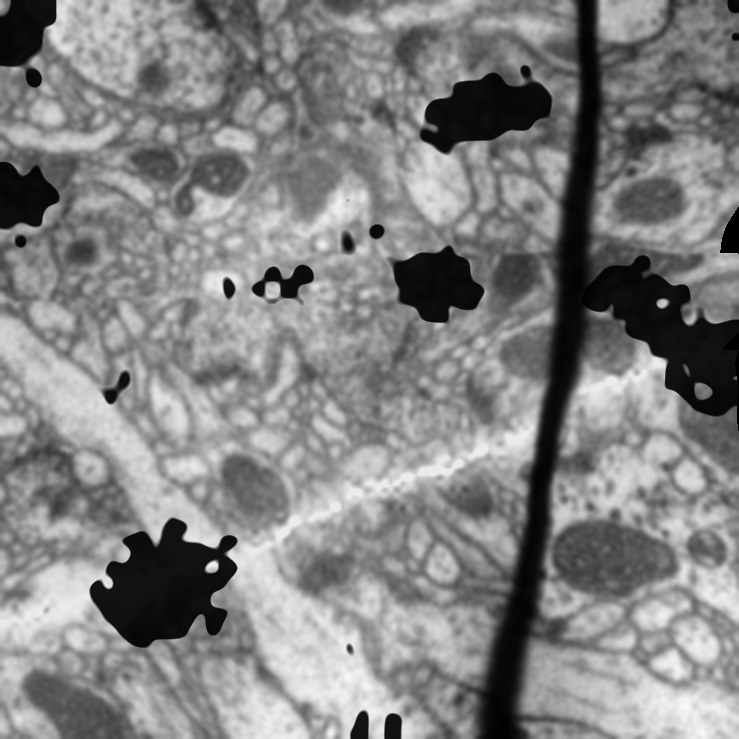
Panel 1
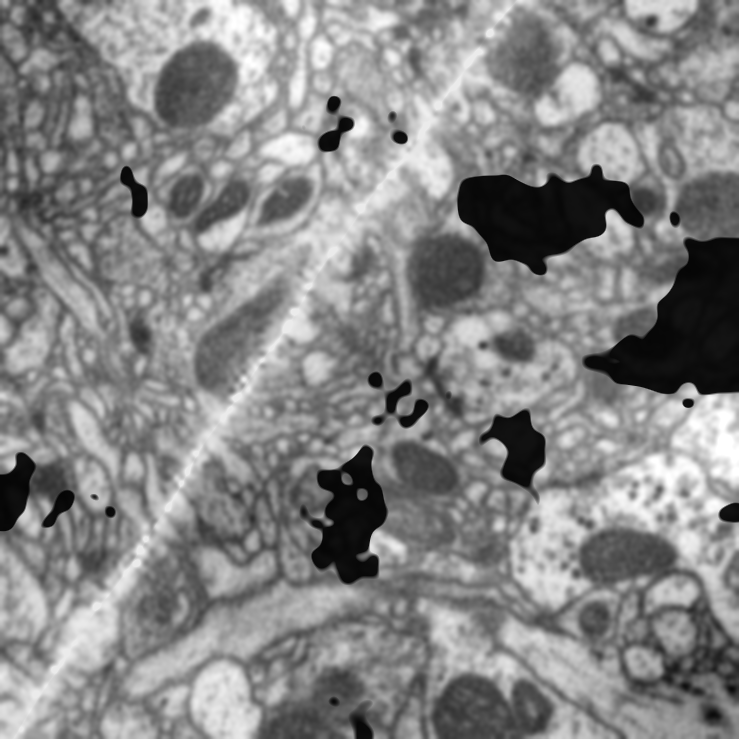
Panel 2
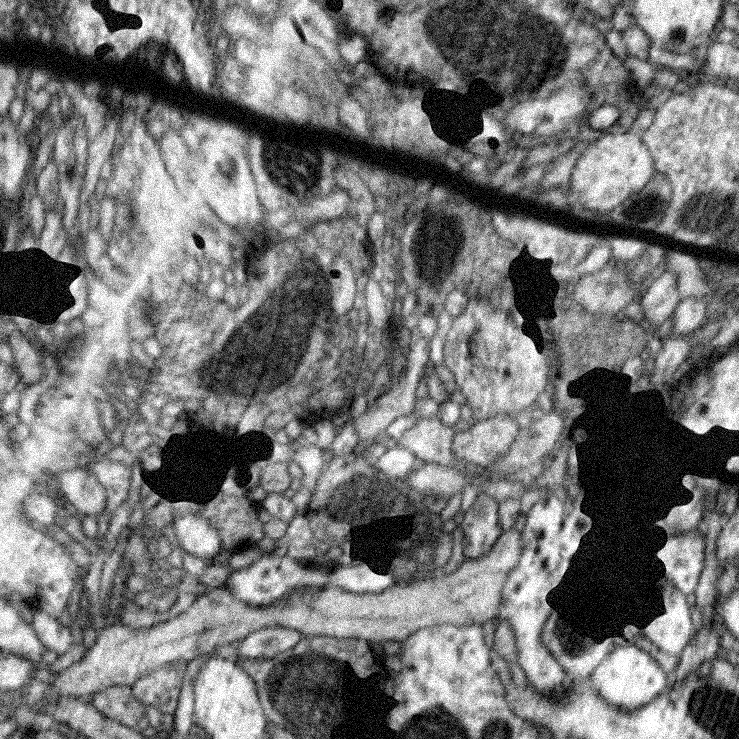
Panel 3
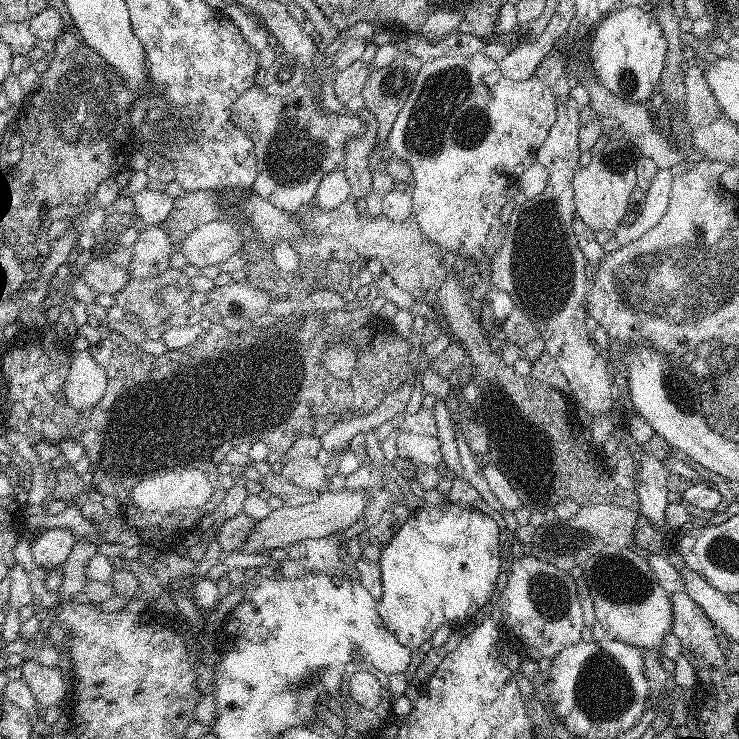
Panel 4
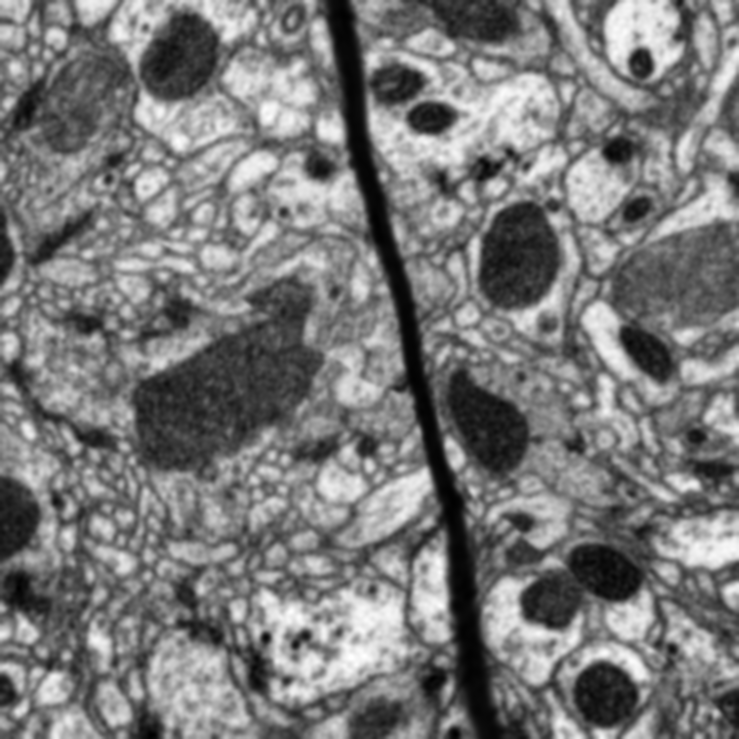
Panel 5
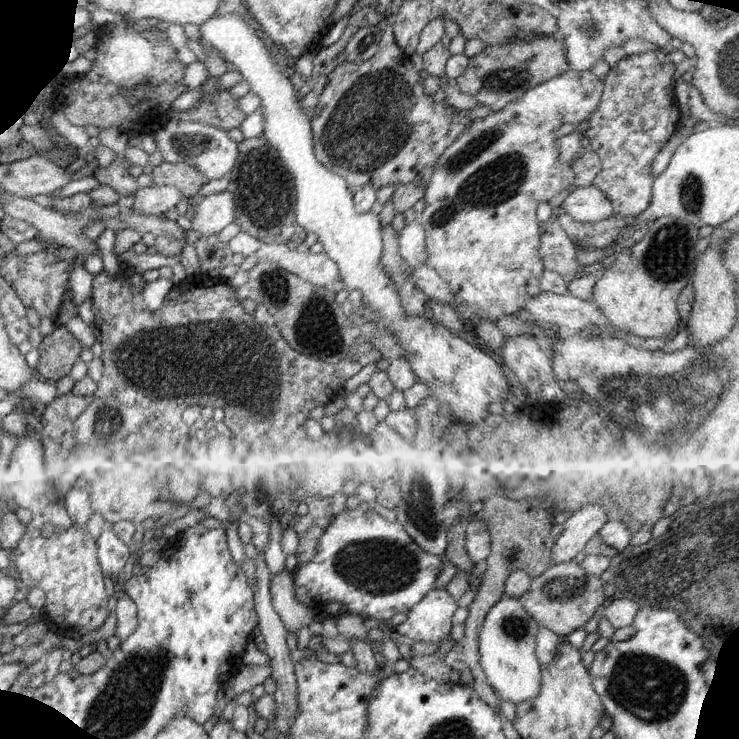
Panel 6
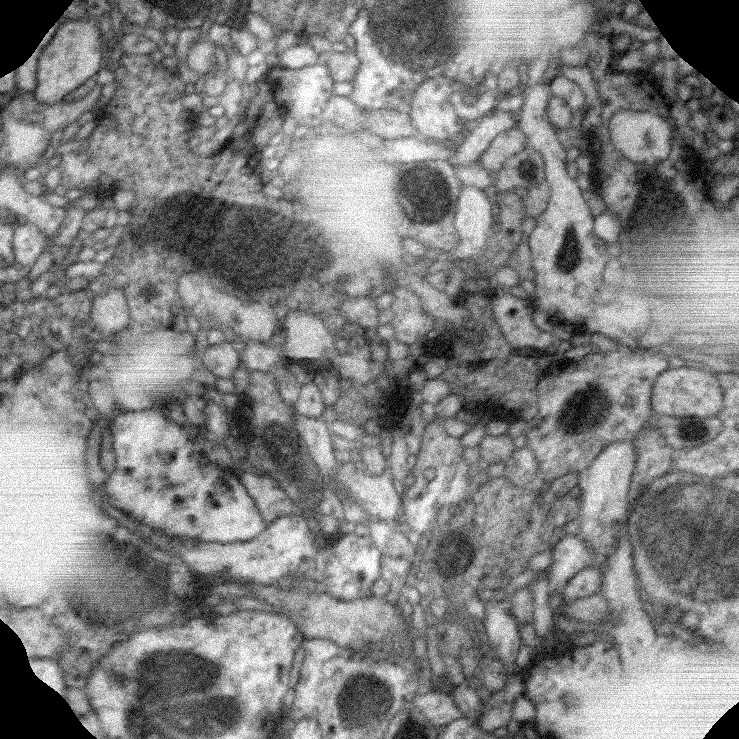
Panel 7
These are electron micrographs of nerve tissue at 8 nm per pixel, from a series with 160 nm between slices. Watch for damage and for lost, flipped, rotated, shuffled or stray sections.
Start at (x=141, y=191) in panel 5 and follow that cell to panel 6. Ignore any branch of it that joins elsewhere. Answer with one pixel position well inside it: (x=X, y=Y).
(x=207, y=149)

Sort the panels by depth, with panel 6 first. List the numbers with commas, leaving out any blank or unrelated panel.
6, 4, 5, 7, 3, 2, 1

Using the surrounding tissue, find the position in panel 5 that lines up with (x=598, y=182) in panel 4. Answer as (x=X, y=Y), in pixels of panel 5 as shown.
(x=595, y=179)

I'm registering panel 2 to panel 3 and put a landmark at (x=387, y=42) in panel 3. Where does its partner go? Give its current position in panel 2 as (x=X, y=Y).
(x=421, y=46)

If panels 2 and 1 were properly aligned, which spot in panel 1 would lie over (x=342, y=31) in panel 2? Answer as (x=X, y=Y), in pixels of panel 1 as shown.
(x=309, y=30)

